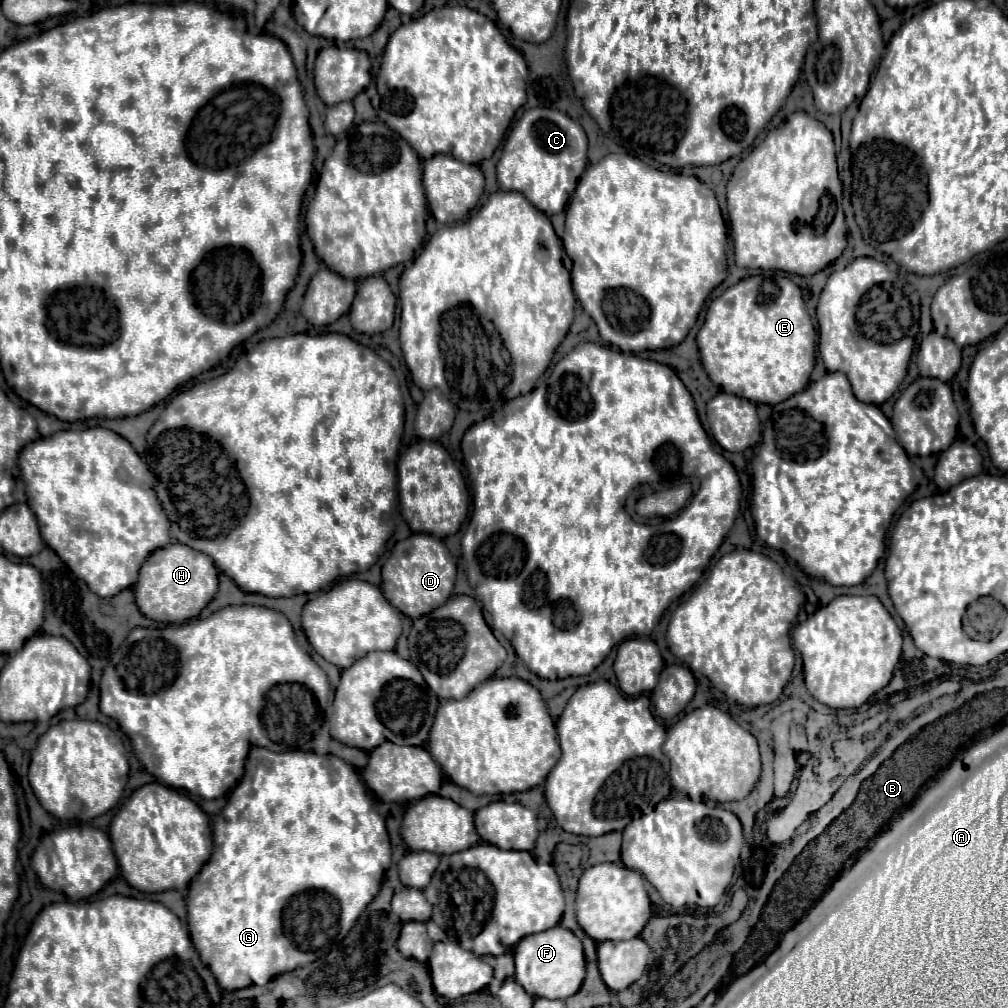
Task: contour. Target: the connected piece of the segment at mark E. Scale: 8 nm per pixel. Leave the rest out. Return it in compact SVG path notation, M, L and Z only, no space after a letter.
M752 275L726 289L712 300L706 311L706 321L696 337L702 365L708 377L726 393L740 395L754 403L776 405L800 391L810 381L816 361L816 331L806 311L802 291L788 277Z

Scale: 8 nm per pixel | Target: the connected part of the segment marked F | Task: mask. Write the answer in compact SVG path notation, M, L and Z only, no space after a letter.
M562 925L524 937L514 949L514 961L516 961L516 981L524 987L524 991L528 991L528 995L534 997L568 999L580 989L584 981L586 961L582 943L570 929Z

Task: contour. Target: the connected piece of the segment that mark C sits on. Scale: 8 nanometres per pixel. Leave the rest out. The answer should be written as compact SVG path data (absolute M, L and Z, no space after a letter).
M534 107L524 111L520 121L514 125L510 131L504 147L502 147L502 157L496 165L498 171L498 185L504 191L520 191L536 209L544 211L546 215L556 215L566 209L566 203L570 201L576 183L580 175L584 173L586 167L586 149L588 149L588 139L580 123L572 121L566 113L558 109L548 109L548 107Z

